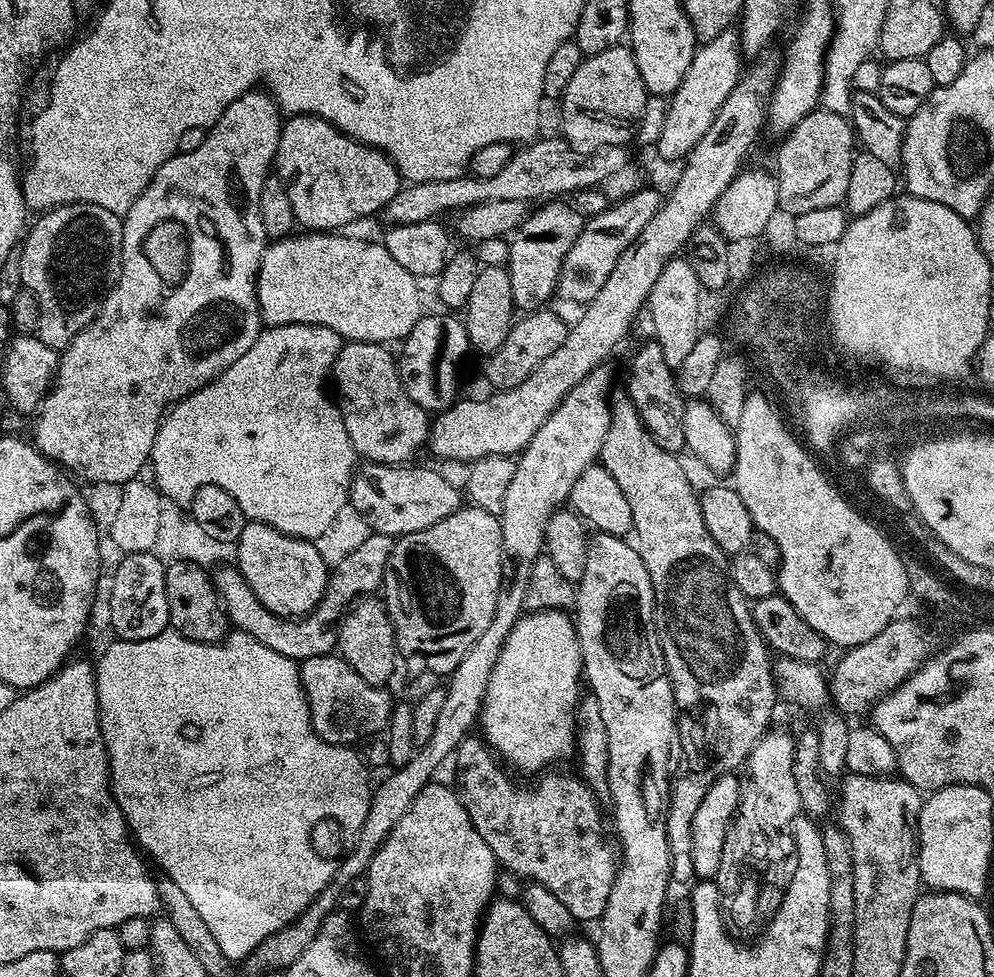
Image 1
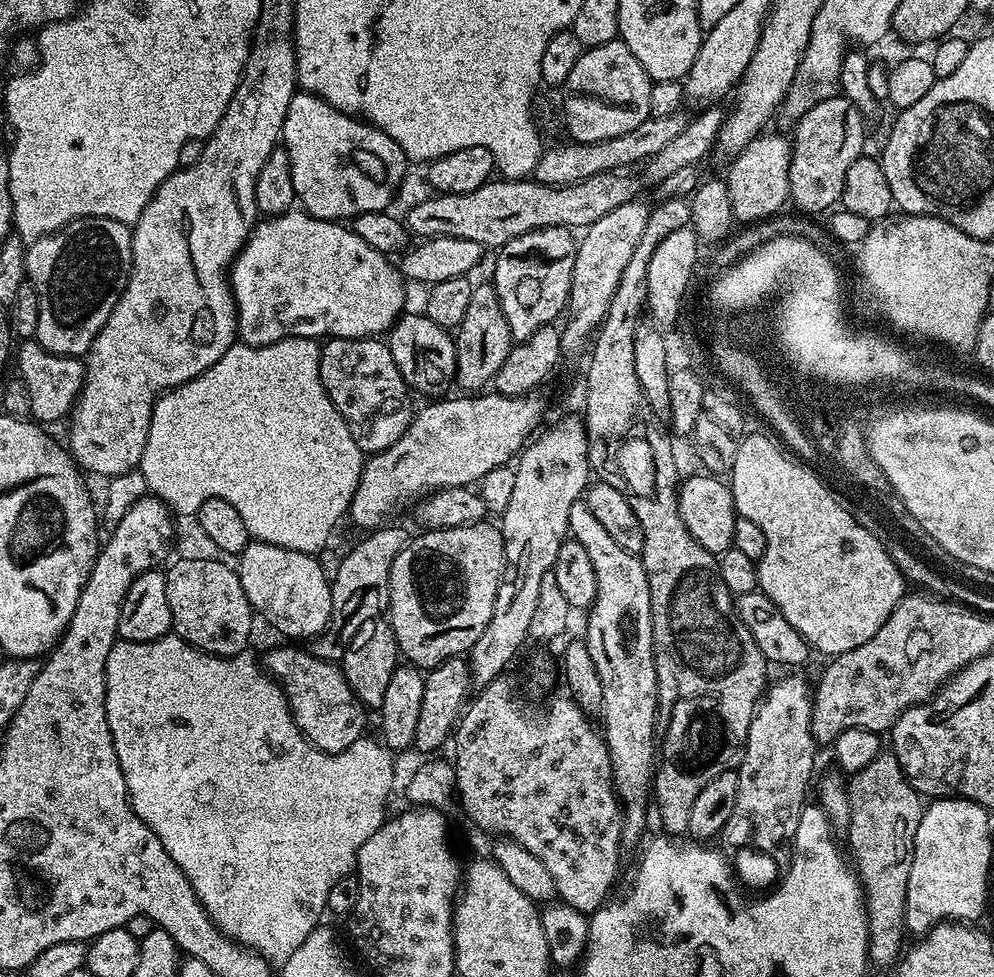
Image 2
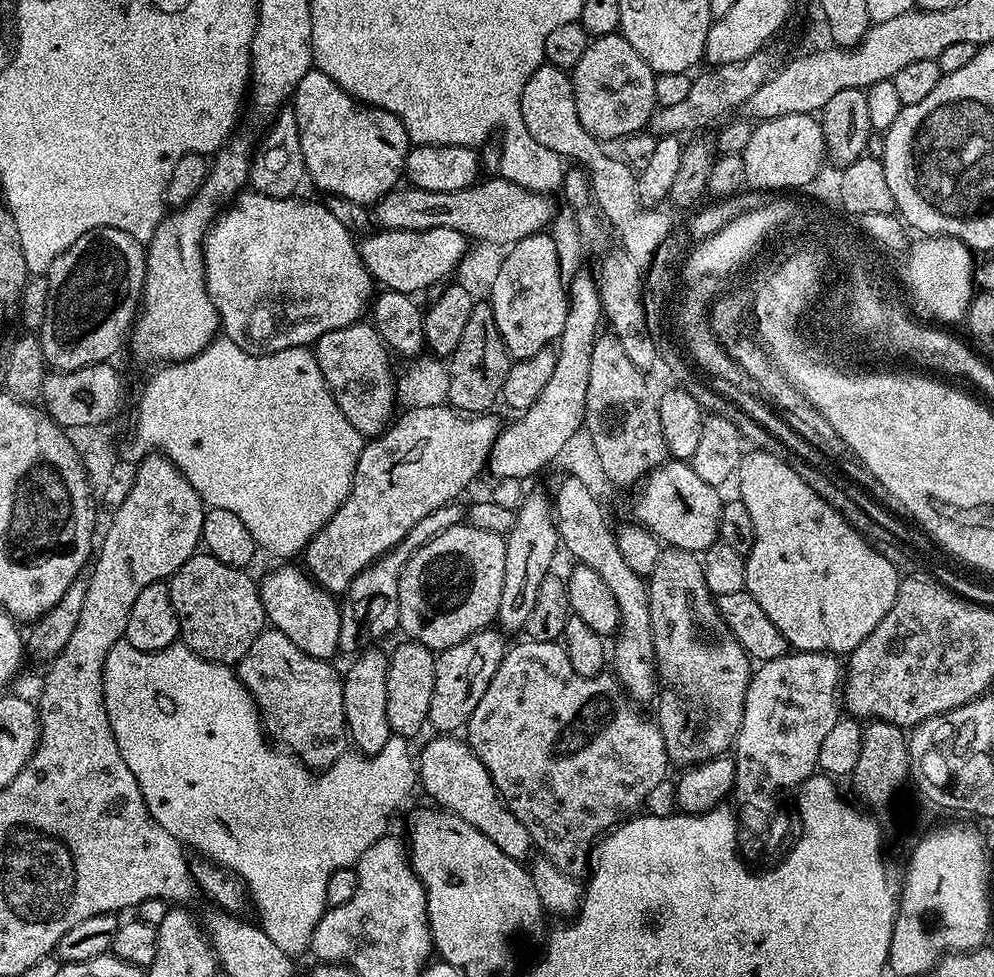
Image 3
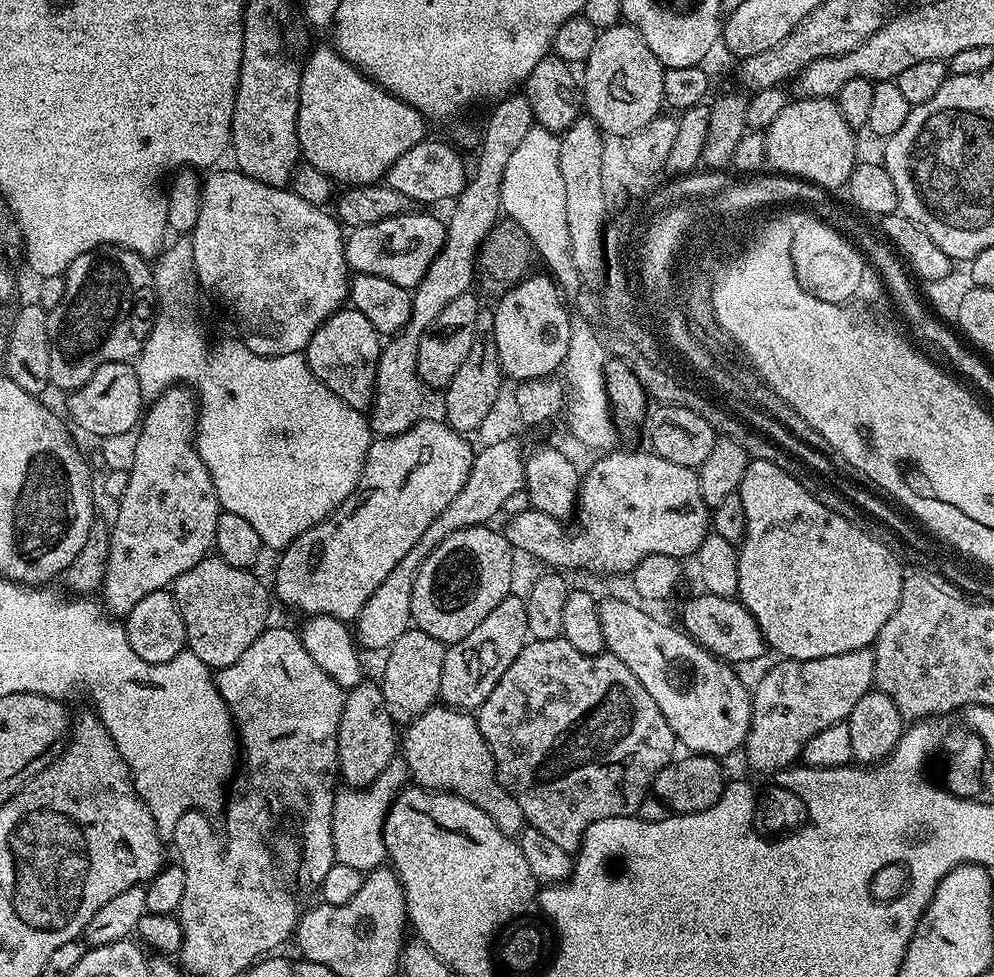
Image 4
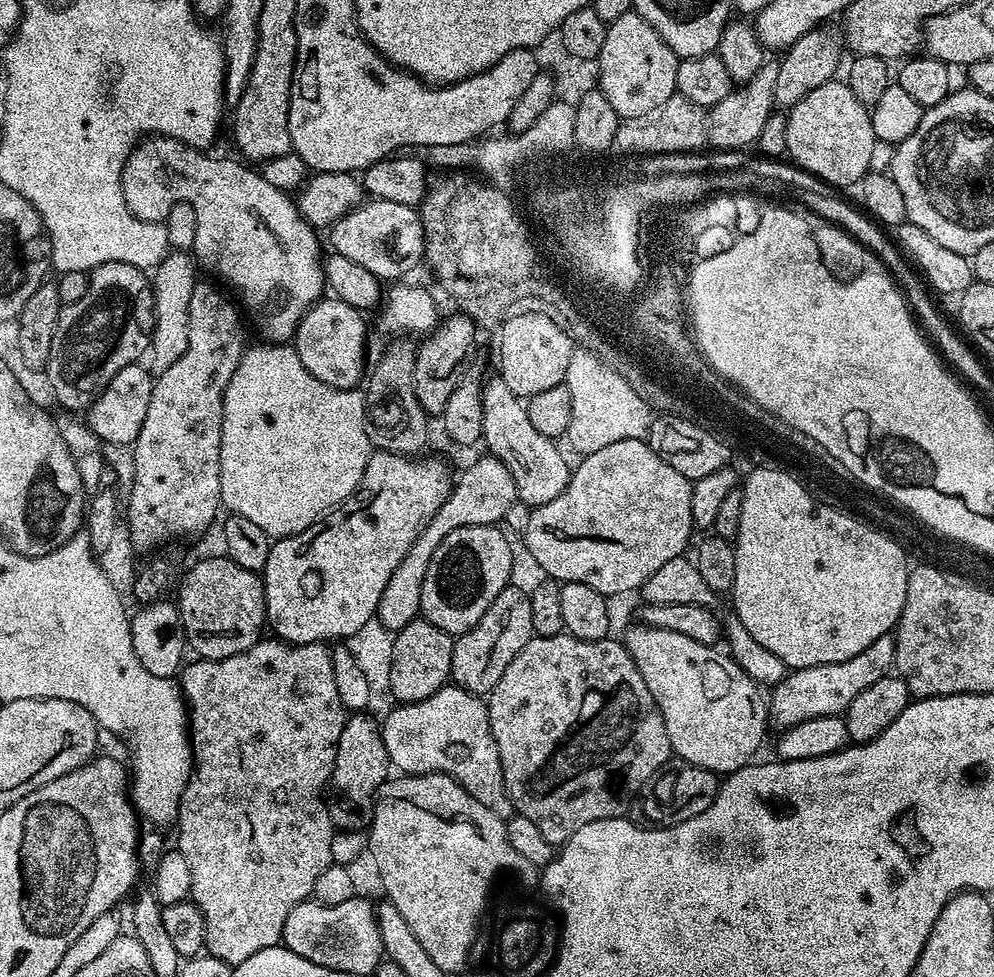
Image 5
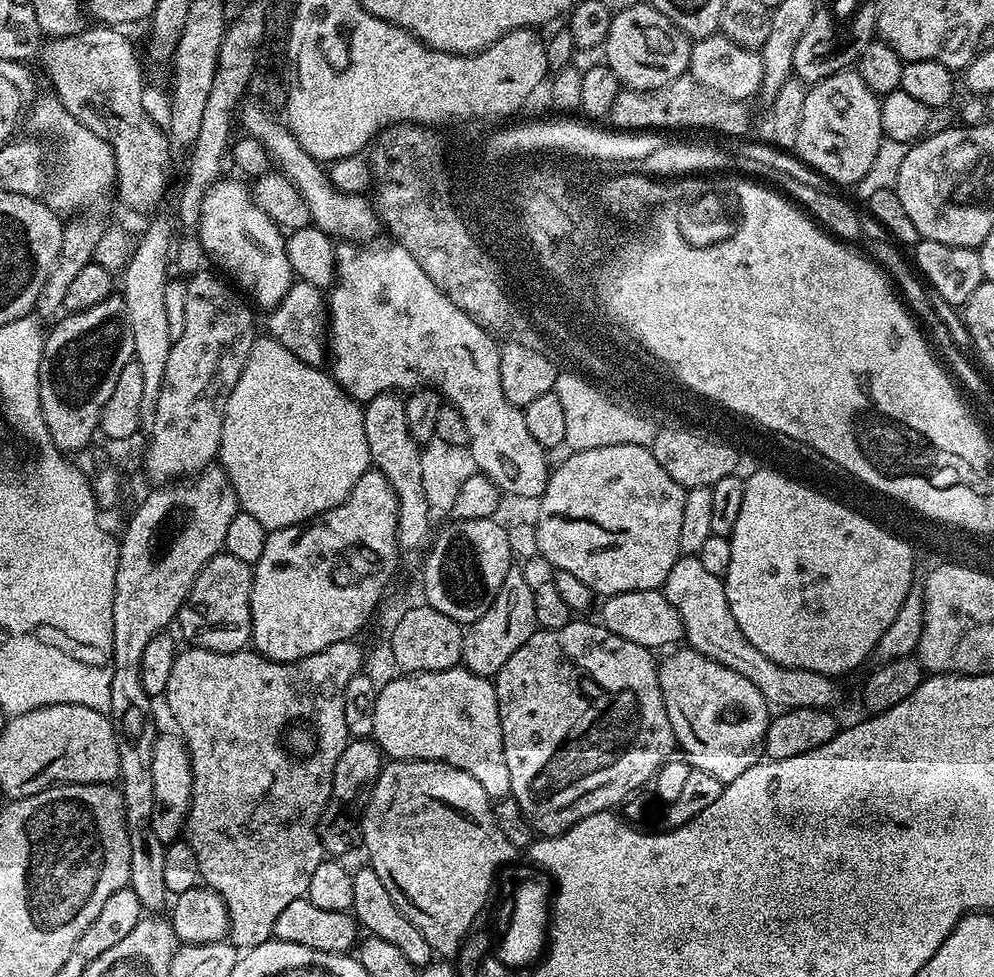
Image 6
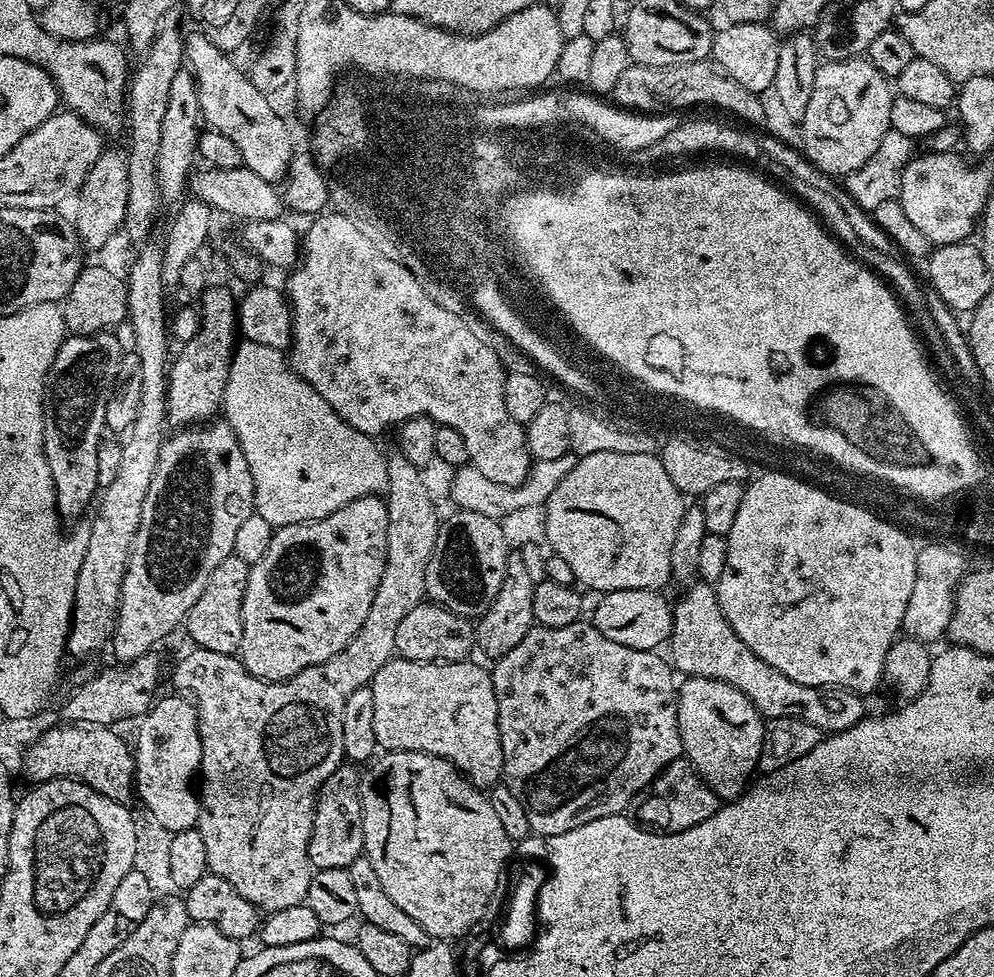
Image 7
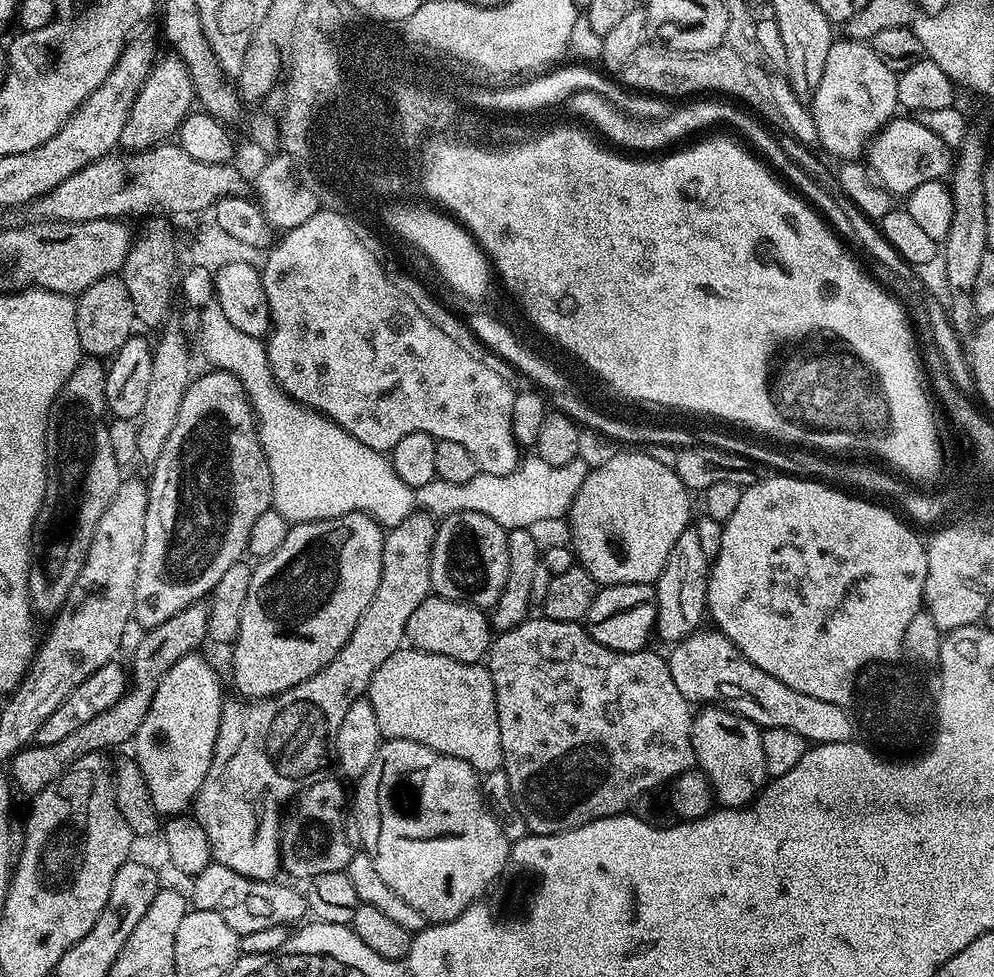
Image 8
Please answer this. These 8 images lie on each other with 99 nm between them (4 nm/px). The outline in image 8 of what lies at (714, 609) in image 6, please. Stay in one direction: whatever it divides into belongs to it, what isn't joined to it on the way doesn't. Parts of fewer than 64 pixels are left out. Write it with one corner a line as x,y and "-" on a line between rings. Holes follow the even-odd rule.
701,627
691,632
684,640
679,640
669,651
672,653
667,653
666,656
670,666
670,678
674,678
674,686
678,686
678,690
682,690
682,694
687,696
689,701
696,702
715,688
728,688
724,692
726,699
736,700
741,696
760,711
751,713
750,718
762,730
789,728
802,734
802,738
812,744
853,739
853,717
849,709
838,706
835,700
814,698
810,694
802,694
786,686
786,682
778,682
774,674
758,670
758,666
754,666
754,662
750,662
750,658
746,658
742,650
734,646
734,642
730,642
730,638
723,636
719,630
708,628

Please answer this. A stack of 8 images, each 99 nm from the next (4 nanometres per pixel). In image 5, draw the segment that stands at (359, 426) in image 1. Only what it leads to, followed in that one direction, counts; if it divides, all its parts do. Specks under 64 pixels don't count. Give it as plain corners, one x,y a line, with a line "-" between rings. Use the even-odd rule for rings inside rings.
321,298
306,310
296,327
294,347
298,358
302,358
302,366
306,366
306,370
310,370
310,374
314,374
318,382
326,382
326,386
335,388
356,388
365,379
364,343
368,340
368,330
364,326
364,316
365,313
361,309
335,298

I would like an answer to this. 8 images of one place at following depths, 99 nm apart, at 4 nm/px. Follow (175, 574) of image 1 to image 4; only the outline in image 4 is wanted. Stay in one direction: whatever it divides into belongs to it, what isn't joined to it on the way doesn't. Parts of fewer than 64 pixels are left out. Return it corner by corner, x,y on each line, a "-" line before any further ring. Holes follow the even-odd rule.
212,554
209,555
202,562
198,562
198,566
190,566
190,570
186,570
186,574
182,574
177,580
173,580
170,585
170,591
176,598
176,605
178,610
182,614
182,622
186,626
186,638
188,643
186,645
187,651
193,652
198,658
202,658
202,662
208,668
213,670
219,670
230,666
230,662
238,662
239,656
241,656
250,645
254,643
254,638
258,638
264,629
269,627
270,620
268,620
268,596
270,600
270,592
264,589
264,584
262,581
256,577
257,573
255,571
249,570
247,568
239,568
238,566
230,566
230,562
220,559
219,556

